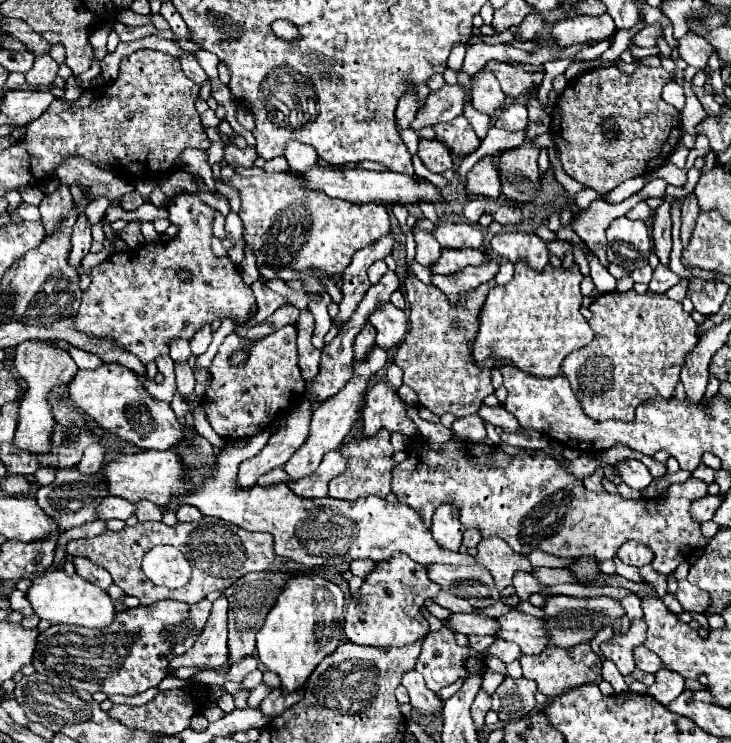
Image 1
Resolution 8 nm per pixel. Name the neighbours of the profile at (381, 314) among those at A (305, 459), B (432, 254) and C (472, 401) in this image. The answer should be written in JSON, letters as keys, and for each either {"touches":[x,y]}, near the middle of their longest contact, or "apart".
{"A":{"touches":[382,348]},"B":"apart","C":{"touches":[407,330]}}

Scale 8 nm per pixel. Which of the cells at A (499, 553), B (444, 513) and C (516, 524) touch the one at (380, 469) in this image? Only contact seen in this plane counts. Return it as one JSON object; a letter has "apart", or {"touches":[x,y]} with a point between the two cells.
{"A":{"touches":[357,498]},"B":"apart","C":{"touches":[377,432]}}

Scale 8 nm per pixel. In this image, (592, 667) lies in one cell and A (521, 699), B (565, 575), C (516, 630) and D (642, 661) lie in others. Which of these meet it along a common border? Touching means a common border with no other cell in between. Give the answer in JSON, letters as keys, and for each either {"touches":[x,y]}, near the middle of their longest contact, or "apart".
{"A":{"touches":[532,680]},"B":"apart","C":{"touches":[536,653]},"D":"apart"}

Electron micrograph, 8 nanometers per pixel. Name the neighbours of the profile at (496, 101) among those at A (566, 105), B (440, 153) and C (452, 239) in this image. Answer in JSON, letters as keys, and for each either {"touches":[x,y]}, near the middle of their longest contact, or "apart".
{"A":"apart","B":"apart","C":"apart"}

